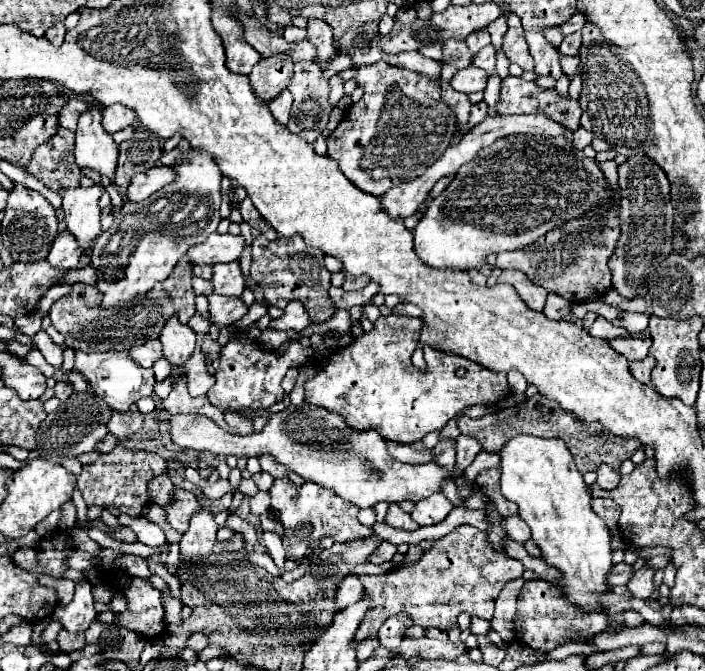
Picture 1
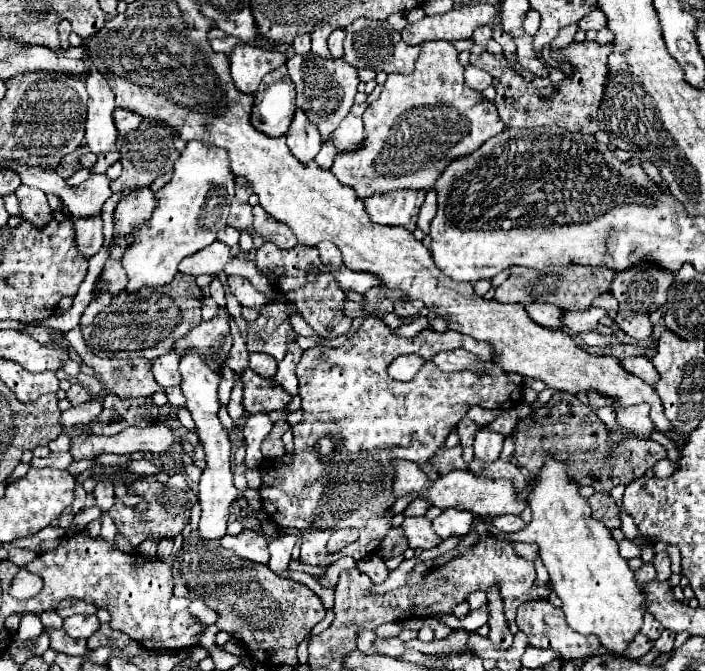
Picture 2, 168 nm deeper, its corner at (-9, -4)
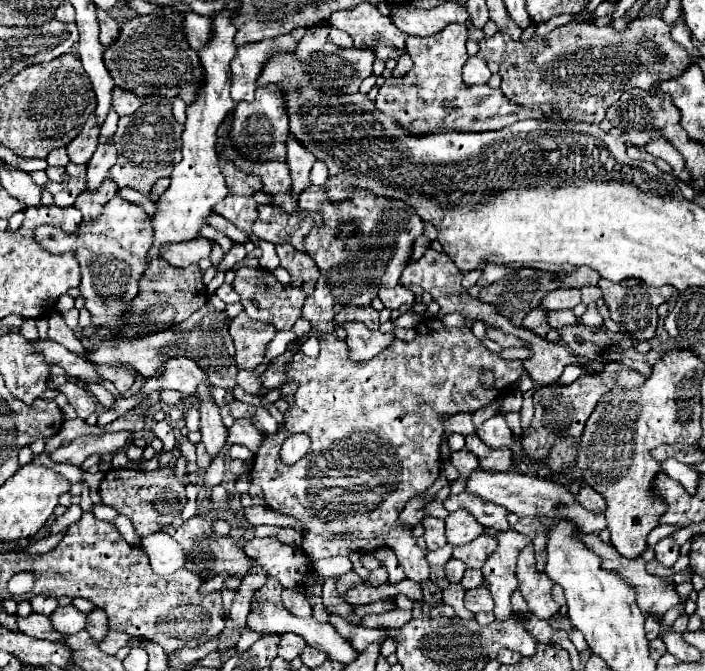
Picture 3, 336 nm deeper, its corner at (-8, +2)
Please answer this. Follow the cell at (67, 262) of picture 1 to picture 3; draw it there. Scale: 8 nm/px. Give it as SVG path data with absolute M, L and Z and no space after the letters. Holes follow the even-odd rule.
M106 177L98 191L82 191L74 205L82 211L84 219L94 219L100 215L102 207L110 201L110 197L116 195L116 191L118 191L118 185L110 177Z

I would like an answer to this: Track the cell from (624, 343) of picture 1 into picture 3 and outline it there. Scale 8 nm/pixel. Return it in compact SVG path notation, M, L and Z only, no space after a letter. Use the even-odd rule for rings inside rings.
M548 311L548 325L554 329L560 329L564 325L574 325L578 319L572 311Z

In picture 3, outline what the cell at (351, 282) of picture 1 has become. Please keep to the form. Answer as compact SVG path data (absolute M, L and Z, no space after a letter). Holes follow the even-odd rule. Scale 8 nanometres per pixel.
M398 285L398 287L392 287L392 289L382 289L378 297L384 303L384 307L390 309L390 311L400 309L402 305L408 305L408 307L414 305L414 293L404 285Z

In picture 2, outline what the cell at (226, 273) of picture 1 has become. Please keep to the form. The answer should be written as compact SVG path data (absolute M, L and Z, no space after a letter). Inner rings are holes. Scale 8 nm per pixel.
M231 275L227 277L227 285L231 289L231 293L237 297L237 301L245 307L255 307L255 309L261 309L265 303L269 303L263 293L259 293L251 283L249 279L245 277L239 277L239 275Z

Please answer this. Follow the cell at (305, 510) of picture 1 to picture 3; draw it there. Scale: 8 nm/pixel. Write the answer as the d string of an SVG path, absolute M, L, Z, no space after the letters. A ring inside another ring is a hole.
M426 317L426 319L420 321L420 325L416 327L416 339L414 339L414 341L406 343L406 341L394 339L394 343L392 343L386 351L382 351L380 355L376 355L374 359L370 359L370 361L366 361L366 363L350 363L346 341L340 341L338 335L336 335L336 331L332 331L332 333L316 333L316 337L318 337L318 341L320 341L320 355L318 355L316 359L306 357L306 355L298 349L298 343L290 343L288 349L286 349L280 357L276 357L276 359L268 365L268 369L264 371L264 375L260 377L262 385L268 387L268 389L276 389L276 387L280 387L280 385L284 385L284 383L288 383L288 381L294 381L294 383L298 385L298 389L296 389L296 393L294 393L294 403L292 403L292 405L286 409L286 413L284 413L282 425L278 427L278 431L276 431L274 435L264 435L262 445L260 445L258 453L254 455L254 467L252 467L252 471L250 471L252 483L258 485L258 487L264 491L264 499L266 499L266 505L268 505L270 509L280 511L280 513L286 513L286 515L292 515L292 517L296 517L298 521L302 519L302 523L304 523L304 527L306 527L306 535L304 535L304 541L302 541L302 549L306 551L306 555L310 555L312 561L316 561L316 559L320 559L320 557L350 555L350 553L354 553L354 551L368 553L368 551L374 551L374 549L380 549L380 547L386 547L386 545L388 545L388 547L394 549L394 553L396 553L396 557L398 557L398 561L400 561L400 565L402 565L402 569L404 569L404 573L406 573L406 577L412 579L412 581L416 581L416 583L422 583L422 581L428 579L428 573L430 573L430 567L428 567L428 561L426 561L426 551L422 551L422 549L416 545L416 537L412 537L412 525L402 523L398 517L400 517L404 505L408 503L408 499L412 499L412 497L418 495L418 493L424 493L428 487L434 485L434 481L436 481L438 475L440 475L440 469L442 469L442 463L440 463L440 437L442 437L442 433L444 433L444 421L446 421L448 417L456 415L456 413L466 413L466 411L474 413L476 409L486 407L490 401L494 401L498 395L502 395L506 389L510 389L510 387L518 381L518 377L520 377L520 373L524 371L524 367L522 367L520 361L504 361L504 359L500 359L500 357L498 357L496 353L492 353L468 327L462 327L462 329L458 329L458 327L444 327L442 321L440 321L440 319L434 319L434 317ZM486 369L490 369L490 371L494 373L494 377L496 377L496 385L498 385L496 389L484 389L484 387L482 387L482 383L480 383L480 371L486 371ZM294 433L306 433L306 435L310 437L312 445L310 445L310 449L308 449L308 453L306 453L296 465L284 465L284 463L280 461L278 451L280 451L280 445L284 443L284 439L288 439L288 437L294 435ZM334 535L350 535L350 537L352 537L352 543L348 543L348 539L344 539L344 541L342 541L342 547L344 547L344 549L342 549L342 551L336 551L336 549L332 549L332 545L334 545L334 543L332 543L332 537L334 537Z

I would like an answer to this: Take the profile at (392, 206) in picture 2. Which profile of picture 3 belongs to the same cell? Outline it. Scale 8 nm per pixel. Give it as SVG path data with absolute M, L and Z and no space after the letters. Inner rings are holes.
M310 185L298 195L298 211L318 211L322 215L322 225L314 227L304 239L304 247L320 269L316 289L302 311L302 317L312 323L332 321L332 309L344 309L348 297L354 297L354 307L368 307L382 287L396 287L410 261L414 241L424 231L424 223L410 205L400 199L376 199L366 191L356 191L352 201L334 205L326 203L324 187ZM340 223L354 223L356 229L350 239L338 237Z

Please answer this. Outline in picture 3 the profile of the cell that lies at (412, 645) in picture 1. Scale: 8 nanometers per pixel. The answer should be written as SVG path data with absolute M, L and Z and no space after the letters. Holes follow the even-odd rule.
M330 615L330 623L336 627L336 631L356 649L356 651L364 651L370 643L380 641L384 637L384 631L380 629L366 629L362 625L352 625L344 619L340 619L340 615Z

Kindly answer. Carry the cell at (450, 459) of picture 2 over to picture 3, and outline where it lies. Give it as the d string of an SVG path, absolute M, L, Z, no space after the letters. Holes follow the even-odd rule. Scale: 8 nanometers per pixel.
M466 449L452 453L452 457L450 457L450 463L452 463L452 465L458 469L458 471L460 471L460 475L462 475L462 477L470 475L472 471L476 471L476 469L480 467L480 463L478 463L478 457L476 457L474 453L468 453Z

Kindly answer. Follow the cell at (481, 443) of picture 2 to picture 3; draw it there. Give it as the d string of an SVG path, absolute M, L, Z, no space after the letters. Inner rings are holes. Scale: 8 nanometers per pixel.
M494 415L488 421L484 421L476 433L488 447L510 447L512 445L512 431L504 421L504 415Z

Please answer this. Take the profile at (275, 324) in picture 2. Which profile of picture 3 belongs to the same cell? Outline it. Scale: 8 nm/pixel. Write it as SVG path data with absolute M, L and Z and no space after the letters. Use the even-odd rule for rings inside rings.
M244 311L232 319L230 337L234 341L236 353L234 361L238 369L254 369L264 359L266 345L274 339L274 327L266 327L266 323L258 323L250 319Z

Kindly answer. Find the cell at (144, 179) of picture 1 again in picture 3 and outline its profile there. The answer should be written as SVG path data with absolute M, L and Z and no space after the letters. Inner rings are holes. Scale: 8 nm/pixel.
M114 197L102 209L98 219L82 221L78 231L66 233L52 225L40 225L34 231L34 239L48 253L74 253L80 263L80 295L86 299L86 309L92 315L92 327L106 329L110 335L122 331L122 313L132 307L132 299L140 291L140 279L150 265L148 249L152 247L152 221L140 205L132 205L122 197Z

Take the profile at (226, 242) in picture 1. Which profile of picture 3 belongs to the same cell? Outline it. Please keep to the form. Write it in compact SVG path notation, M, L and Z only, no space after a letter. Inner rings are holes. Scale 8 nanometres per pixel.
M196 237L192 241L182 241L174 245L162 247L162 259L166 259L174 267L188 267L192 263L198 263L200 259L208 257L212 251L212 243L204 237Z

